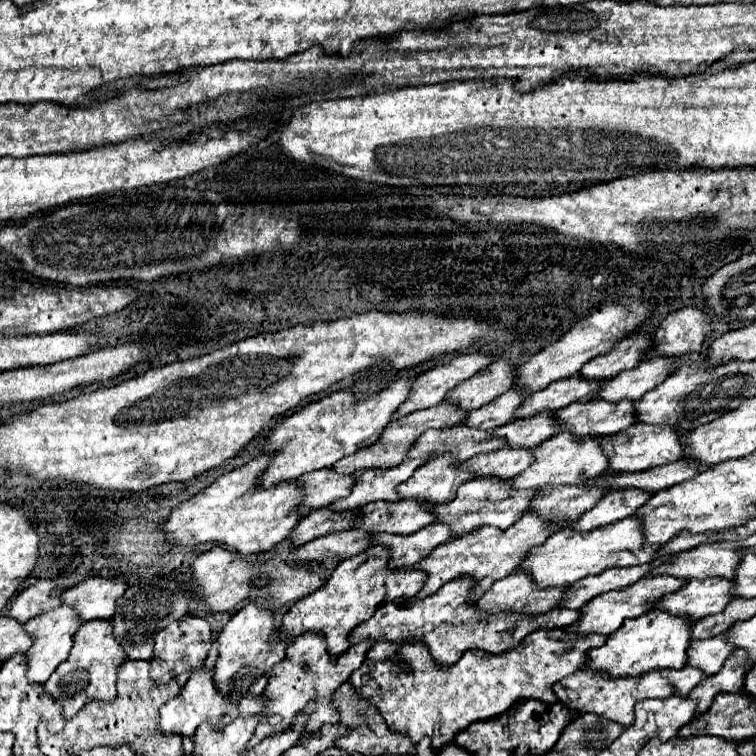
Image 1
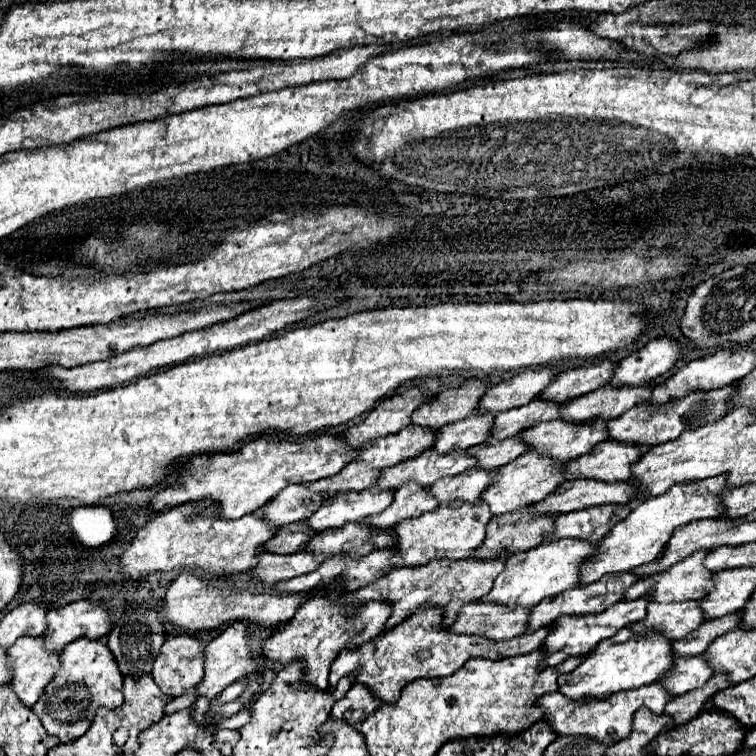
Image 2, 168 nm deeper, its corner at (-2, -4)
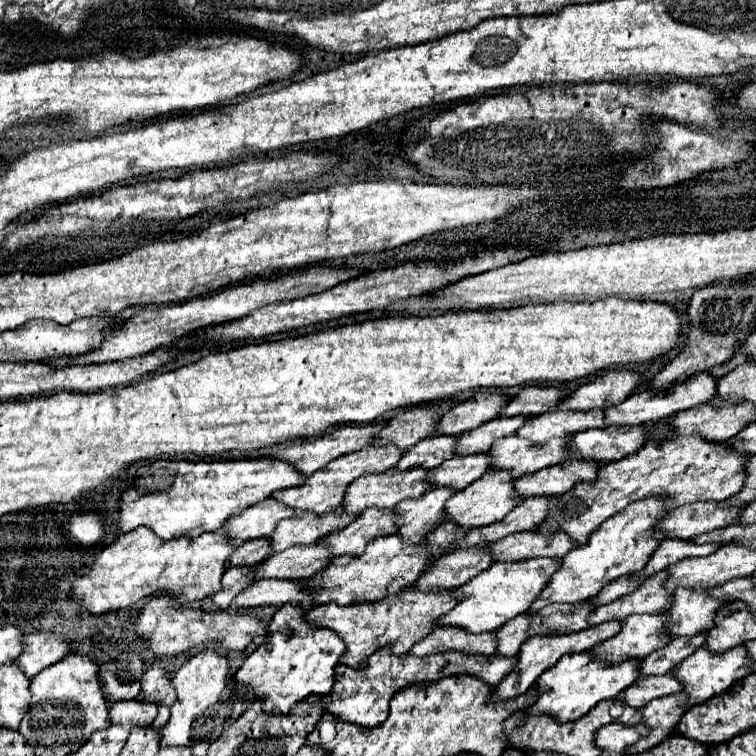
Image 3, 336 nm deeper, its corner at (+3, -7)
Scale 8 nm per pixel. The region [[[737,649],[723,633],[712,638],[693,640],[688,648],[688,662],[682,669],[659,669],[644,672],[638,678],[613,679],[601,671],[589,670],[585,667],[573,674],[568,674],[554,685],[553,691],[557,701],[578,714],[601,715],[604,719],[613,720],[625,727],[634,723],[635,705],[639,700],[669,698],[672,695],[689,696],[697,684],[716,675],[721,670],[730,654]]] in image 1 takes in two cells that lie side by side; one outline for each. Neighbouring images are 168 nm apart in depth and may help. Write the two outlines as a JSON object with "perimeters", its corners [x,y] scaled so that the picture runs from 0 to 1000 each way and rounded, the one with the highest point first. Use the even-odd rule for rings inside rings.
{"perimeters":[[[[959,837],[935,845],[915,845],[910,857],[909,880],[925,884],[930,892],[940,896],[954,886],[971,858],[975,854],[967,852]]],[[[907,880],[902,885],[872,885],[852,889],[844,897],[811,898],[795,888],[774,882],[758,892],[751,892],[733,906],[731,914],[737,927],[765,944],[795,946],[799,951],[811,952],[827,962],[839,956],[840,933],[845,926],[885,923],[889,919],[911,921],[922,905],[938,897],[925,884]]]]}

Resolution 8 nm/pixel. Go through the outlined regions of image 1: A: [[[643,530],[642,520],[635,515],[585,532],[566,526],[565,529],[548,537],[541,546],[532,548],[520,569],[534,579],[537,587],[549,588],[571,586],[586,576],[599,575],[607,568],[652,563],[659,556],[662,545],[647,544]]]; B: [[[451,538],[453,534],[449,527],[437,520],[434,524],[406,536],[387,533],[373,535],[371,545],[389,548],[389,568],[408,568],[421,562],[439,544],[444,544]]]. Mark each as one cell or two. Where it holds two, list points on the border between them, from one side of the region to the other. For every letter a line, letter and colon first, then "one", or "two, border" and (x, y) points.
A: one
B: one

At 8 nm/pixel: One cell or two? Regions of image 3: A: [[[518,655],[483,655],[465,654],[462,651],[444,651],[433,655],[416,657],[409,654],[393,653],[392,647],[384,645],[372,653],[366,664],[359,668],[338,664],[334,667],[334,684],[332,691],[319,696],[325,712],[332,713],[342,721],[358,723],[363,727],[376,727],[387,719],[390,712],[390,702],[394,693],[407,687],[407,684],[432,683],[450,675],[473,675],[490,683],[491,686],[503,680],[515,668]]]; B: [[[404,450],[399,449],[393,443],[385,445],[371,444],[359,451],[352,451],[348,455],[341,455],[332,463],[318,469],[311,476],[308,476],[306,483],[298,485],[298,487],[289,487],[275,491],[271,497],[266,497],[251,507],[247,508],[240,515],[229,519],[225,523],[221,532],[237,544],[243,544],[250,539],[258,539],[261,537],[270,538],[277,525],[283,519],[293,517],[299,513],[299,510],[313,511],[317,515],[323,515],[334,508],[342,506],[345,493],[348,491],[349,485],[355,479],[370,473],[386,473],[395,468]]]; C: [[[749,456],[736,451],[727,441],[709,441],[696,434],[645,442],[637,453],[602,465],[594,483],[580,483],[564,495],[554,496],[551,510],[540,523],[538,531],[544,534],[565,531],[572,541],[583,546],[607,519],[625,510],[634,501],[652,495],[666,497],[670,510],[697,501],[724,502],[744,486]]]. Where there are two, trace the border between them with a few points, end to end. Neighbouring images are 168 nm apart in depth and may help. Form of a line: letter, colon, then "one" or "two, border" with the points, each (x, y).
A: one
B: two, border (271, 497), (286, 504), (300, 509)
C: one

